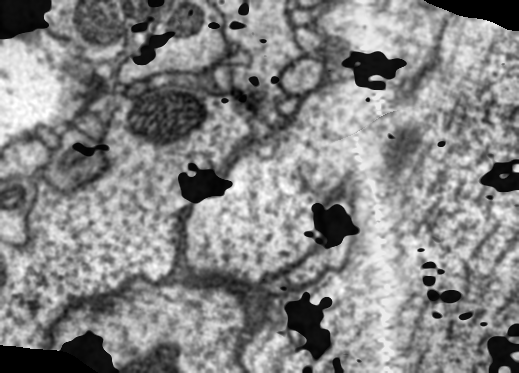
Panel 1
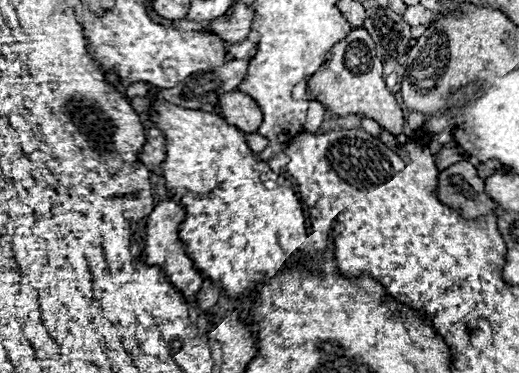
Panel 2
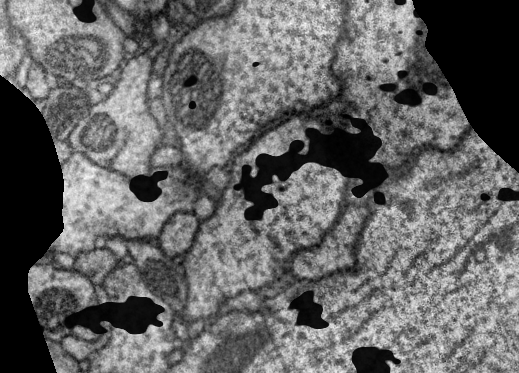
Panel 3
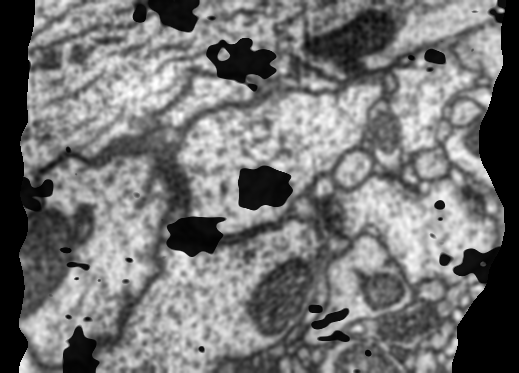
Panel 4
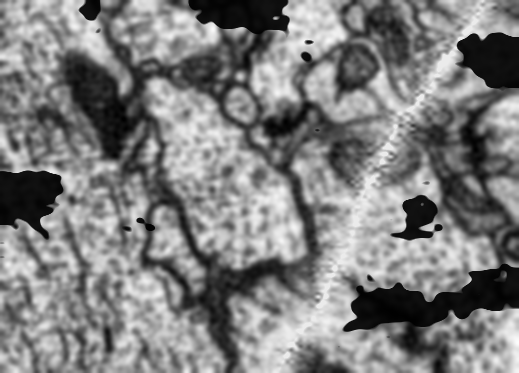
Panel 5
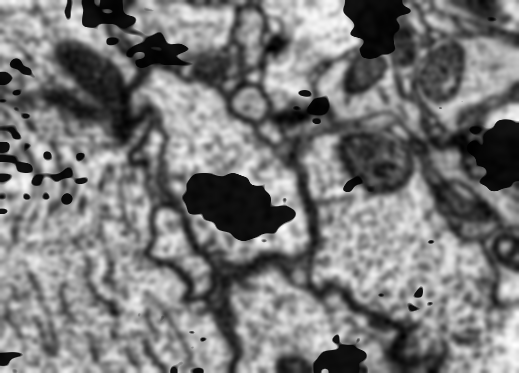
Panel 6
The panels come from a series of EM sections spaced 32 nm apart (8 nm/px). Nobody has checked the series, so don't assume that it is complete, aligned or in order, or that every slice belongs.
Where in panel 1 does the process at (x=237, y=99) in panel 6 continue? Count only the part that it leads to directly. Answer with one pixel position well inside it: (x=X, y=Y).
(x=302, y=76)

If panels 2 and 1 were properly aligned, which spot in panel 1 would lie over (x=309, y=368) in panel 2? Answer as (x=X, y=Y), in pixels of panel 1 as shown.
(x=186, y=372)

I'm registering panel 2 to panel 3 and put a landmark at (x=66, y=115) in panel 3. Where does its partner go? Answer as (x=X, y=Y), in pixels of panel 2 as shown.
(x=384, y=34)

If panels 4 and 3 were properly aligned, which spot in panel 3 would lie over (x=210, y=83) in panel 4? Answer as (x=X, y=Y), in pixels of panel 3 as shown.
(x=336, y=262)

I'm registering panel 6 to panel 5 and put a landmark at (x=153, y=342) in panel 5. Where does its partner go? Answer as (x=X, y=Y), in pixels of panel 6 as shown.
(x=163, y=326)

